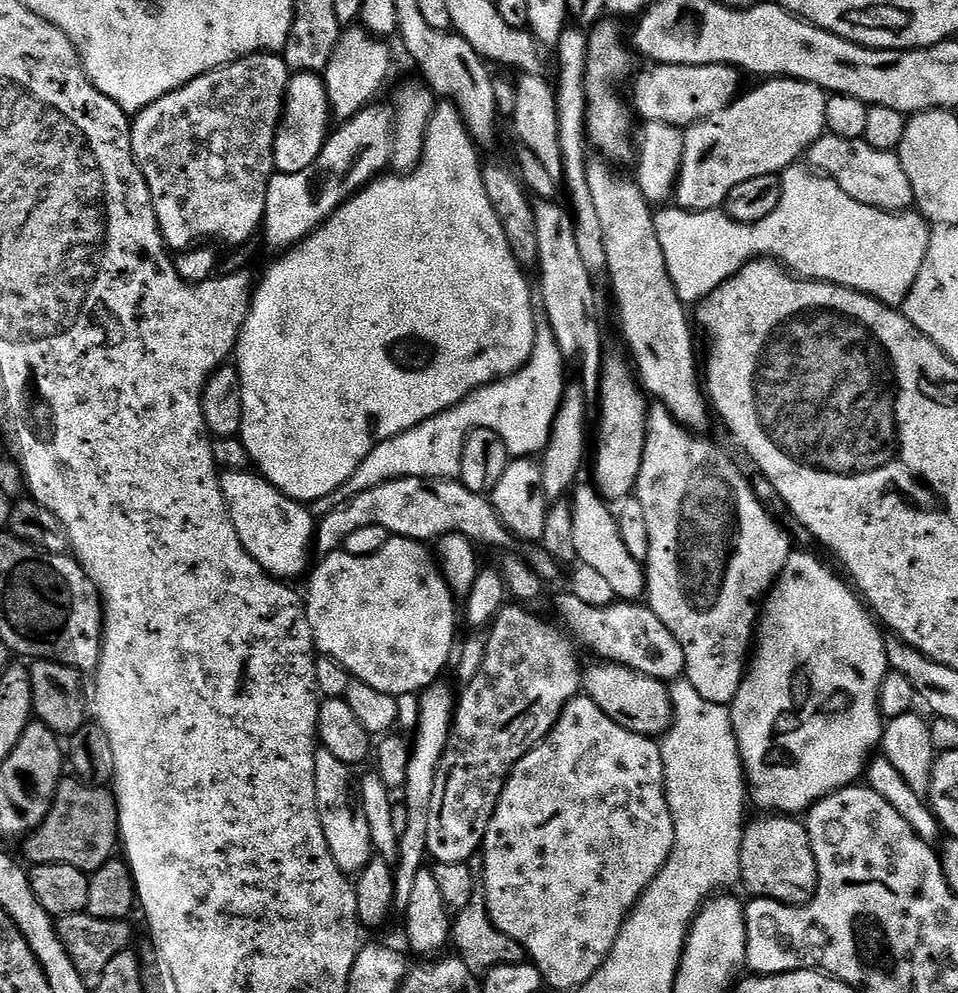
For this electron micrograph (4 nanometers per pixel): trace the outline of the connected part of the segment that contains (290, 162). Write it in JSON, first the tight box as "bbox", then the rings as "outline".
{"bbox":[274,72,332,174],"outline":[[[314,72],[295,73],[289,79],[280,127],[276,129],[274,168],[277,173],[298,174],[298,170],[306,170],[306,166],[310,166],[314,158],[318,158],[330,135],[328,120],[330,121],[331,116],[332,107],[328,105],[323,79]]]}

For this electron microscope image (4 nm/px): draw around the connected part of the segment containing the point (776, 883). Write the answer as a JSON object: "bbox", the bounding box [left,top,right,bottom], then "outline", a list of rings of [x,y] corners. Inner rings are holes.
{"bbox":[739,814,818,906],"outline":[[[760,814],[757,817],[757,820],[749,819],[744,830],[739,883],[744,884],[745,890],[749,892],[747,895],[752,898],[777,900],[793,906],[810,903],[818,886],[818,862],[810,846],[807,827],[788,814]]]}

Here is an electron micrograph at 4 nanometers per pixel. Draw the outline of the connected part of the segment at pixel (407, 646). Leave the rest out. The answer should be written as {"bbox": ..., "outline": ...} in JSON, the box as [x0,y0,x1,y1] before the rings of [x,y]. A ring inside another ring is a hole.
{"bbox":[306,536,457,698],"outline":[[[392,536],[382,550],[369,556],[355,556],[343,550],[329,552],[317,568],[315,565],[311,569],[312,581],[306,591],[317,653],[334,658],[349,676],[366,686],[397,698],[405,698],[411,692],[419,694],[437,683],[456,644],[457,597],[441,572],[437,557],[424,548],[427,547],[421,541]]]}

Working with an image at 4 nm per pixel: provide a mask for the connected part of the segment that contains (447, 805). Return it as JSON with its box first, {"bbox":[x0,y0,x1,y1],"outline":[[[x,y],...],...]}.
{"bbox":[428,606,582,864],"outline":[[[506,606],[503,608],[496,619],[490,625],[490,631],[487,633],[488,645],[484,648],[484,661],[480,664],[480,673],[472,680],[472,685],[465,690],[464,696],[459,697],[456,705],[456,714],[454,717],[454,727],[452,730],[452,739],[450,746],[446,750],[446,754],[440,763],[440,769],[436,772],[436,785],[434,786],[434,802],[432,803],[432,817],[430,818],[430,826],[428,827],[428,856],[435,861],[436,864],[468,864],[471,856],[481,851],[484,843],[484,835],[490,826],[490,818],[494,818],[494,810],[498,806],[498,798],[504,789],[504,781],[514,770],[514,766],[520,761],[531,748],[536,748],[543,740],[552,733],[552,727],[558,722],[558,718],[564,713],[565,706],[576,696],[582,692],[582,663],[576,657],[577,649],[574,647],[571,639],[565,644],[540,644],[540,636],[544,636],[544,632],[540,632],[541,617],[536,617],[532,610],[524,606]]]}

